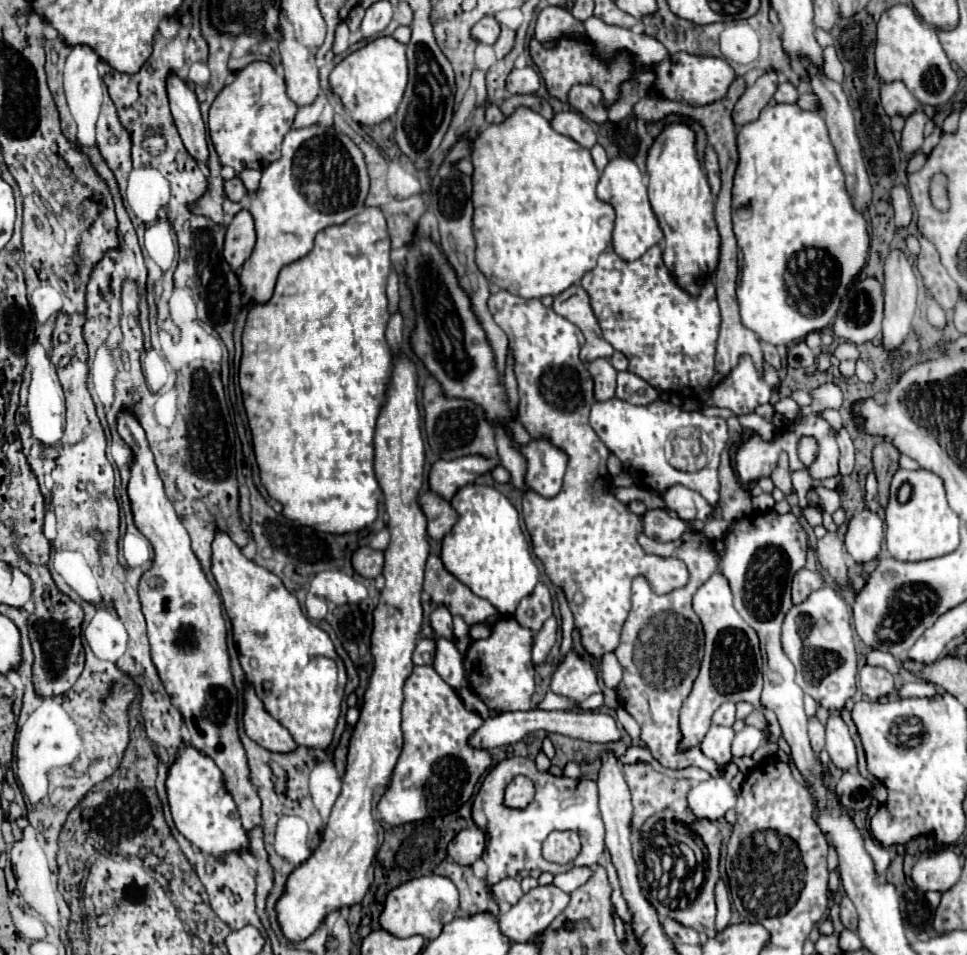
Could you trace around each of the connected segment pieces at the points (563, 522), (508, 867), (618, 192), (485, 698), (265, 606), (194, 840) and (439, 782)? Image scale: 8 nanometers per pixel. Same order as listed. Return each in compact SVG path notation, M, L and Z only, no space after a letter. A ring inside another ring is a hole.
M506 290L490 294L488 308L494 316L494 322L506 332L510 350L514 354L514 376L520 396L520 424L534 440L548 440L568 456L568 470L560 494L556 494L554 498L544 498L532 490L526 491L522 500L522 516L532 538L534 554L542 560L548 578L566 592L574 622L582 634L584 648L600 660L604 652L616 648L620 626L624 624L630 610L630 584L636 576L644 576L656 594L670 594L672 590L684 588L688 584L690 572L678 558L652 558L650 554L646 554L638 544L638 534L642 532L640 516L632 514L608 492L610 480L606 460L610 456L610 450L596 436L588 422L590 406L594 404L594 382L588 368L578 358L584 344L584 334L580 332L580 328L558 316L552 308L544 308L540 300L526 300Z
M506 758L496 764L486 776L480 792L474 796L472 804L474 822L486 832L486 850L482 860L488 866L488 882L496 884L504 878L522 880L524 876L540 876L540 872L566 872L574 866L594 868L604 852L604 822L598 812L598 788L590 778L556 778L550 772L538 772L532 758ZM518 776L528 776L536 786L536 796L526 810L514 812L502 804L506 784ZM554 830L576 830L582 840L582 852L576 860L568 864L552 864L542 858L542 842Z
M614 158L608 162L604 172L600 174L598 198L604 202L610 202L616 210L612 246L620 258L638 260L648 248L652 248L654 244L660 244L664 240L658 218L652 212L652 206L648 202L648 192L646 192L646 184L642 180L642 172L630 158Z
M502 616L486 640L476 640L464 660L468 666L468 680L472 690L488 708L510 712L510 710L532 710L534 694L534 664L530 658L532 632L524 630L514 616Z
M216 534L216 542L212 542L212 552L212 574L220 586L226 614L232 620L234 642L240 652L240 664L246 680L254 686L258 696L262 692L262 702L266 710L282 726L288 728L292 738L296 738L298 746L326 750L334 738L334 728L338 724L344 700L344 688L348 684L346 668L338 658L330 636L302 614L298 600L284 588L280 578L276 578L266 568L260 568L258 564L246 560L228 534Z
M192 746L180 750L178 760L170 766L166 780L170 812L178 832L200 852L206 852L216 860L224 860L224 856L232 852L240 854L250 846L248 830L242 826L236 802L228 792L222 790L224 790L224 776L216 766L216 762L212 762L212 758L202 756Z
M416 666L404 684L404 748L392 782L378 804L382 820L400 826L458 812L472 798L480 776L492 766L492 754L488 750L470 746L470 736L482 724L484 720L476 712L466 710L456 690L452 690L432 666Z

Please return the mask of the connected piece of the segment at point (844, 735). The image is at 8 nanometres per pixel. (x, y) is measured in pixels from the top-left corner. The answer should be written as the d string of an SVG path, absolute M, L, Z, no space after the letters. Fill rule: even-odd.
M832 714L826 722L826 750L840 770L850 770L856 764L854 740L840 714Z

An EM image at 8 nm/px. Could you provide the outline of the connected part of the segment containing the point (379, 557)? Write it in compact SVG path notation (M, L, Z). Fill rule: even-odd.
M370 546L358 548L352 556L352 566L360 576L376 578L382 574L382 568L384 568L384 552L372 550Z

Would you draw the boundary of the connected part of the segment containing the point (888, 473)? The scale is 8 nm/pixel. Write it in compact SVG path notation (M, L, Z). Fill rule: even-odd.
M884 440L876 446L874 466L878 468L878 472L876 472L876 476L878 476L878 498L880 498L882 506L886 506L886 502L888 502L888 488L890 488L892 476L896 472L898 456L900 456L900 452L888 440Z

